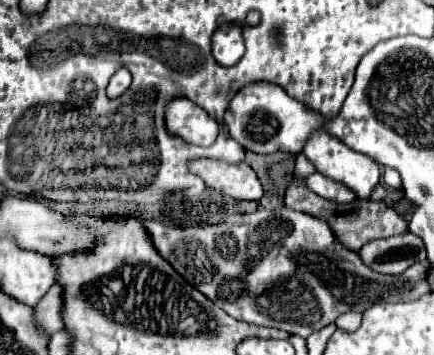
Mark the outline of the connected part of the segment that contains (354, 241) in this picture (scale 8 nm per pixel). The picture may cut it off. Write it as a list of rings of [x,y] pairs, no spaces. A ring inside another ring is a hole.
[[[300,152],[296,156],[296,164],[302,164],[302,172],[300,174],[294,174],[294,180],[292,184],[286,188],[286,206],[292,208],[292,210],[300,210],[300,212],[306,212],[306,214],[312,214],[320,220],[326,220],[334,234],[338,236],[338,240],[350,248],[350,250],[360,250],[364,244],[368,244],[370,240],[378,240],[378,238],[388,238],[394,235],[399,235],[408,231],[408,226],[405,220],[395,212],[393,207],[387,205],[385,202],[374,201],[393,201],[397,202],[403,199],[402,191],[396,189],[393,192],[387,192],[381,184],[378,184],[372,191],[370,199],[372,200],[354,200],[350,204],[336,204],[332,200],[326,200],[326,198],[320,198],[318,194],[314,194],[312,190],[306,188],[304,184],[304,174],[314,174],[316,168],[312,168],[312,162],[308,162],[308,158]]]

